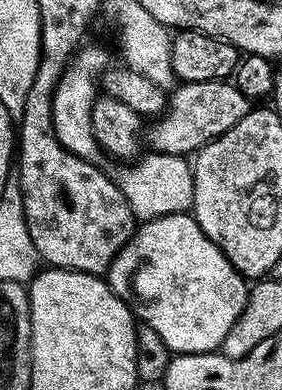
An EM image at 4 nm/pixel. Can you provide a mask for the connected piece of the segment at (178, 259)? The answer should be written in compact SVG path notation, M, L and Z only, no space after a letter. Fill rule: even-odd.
M190 213L145 220L126 242L124 249L116 253L108 272L108 282L145 326L160 333L170 352L180 355L218 351L224 337L228 337L228 329L232 329L242 316L248 298L247 280L232 265L232 261L228 261L217 243L213 243L204 229L200 229Z

